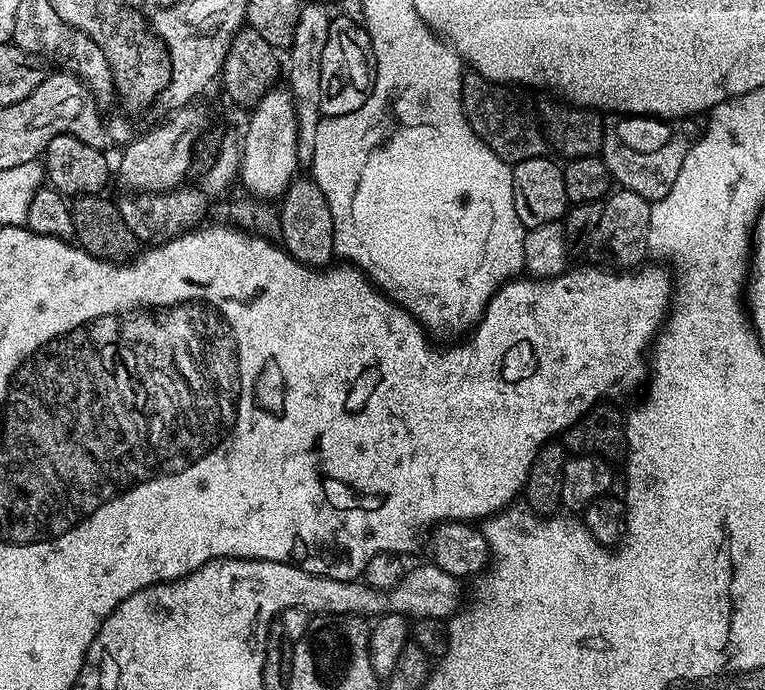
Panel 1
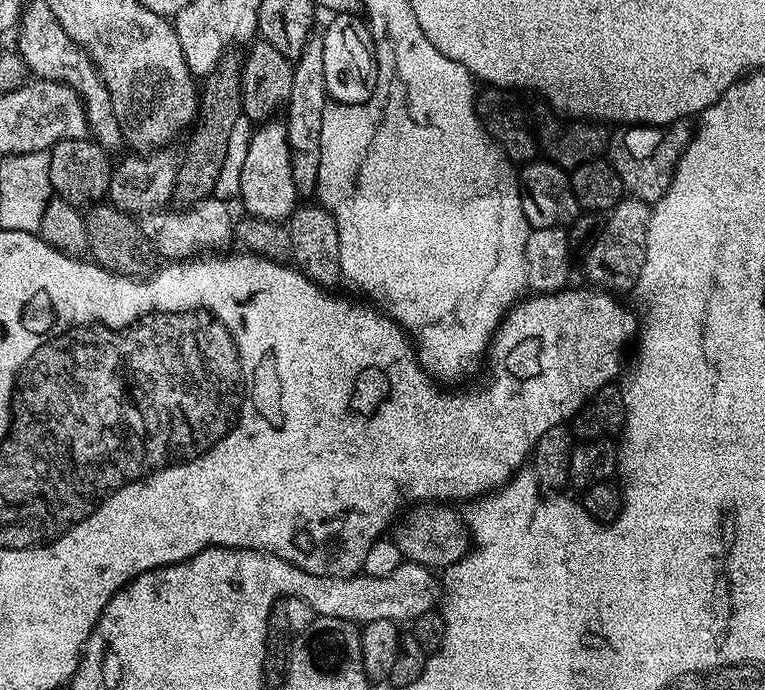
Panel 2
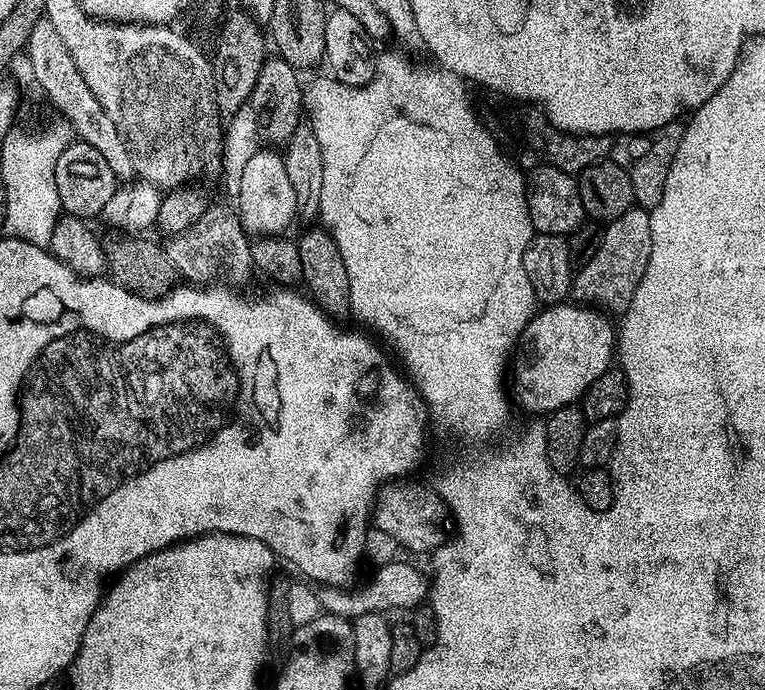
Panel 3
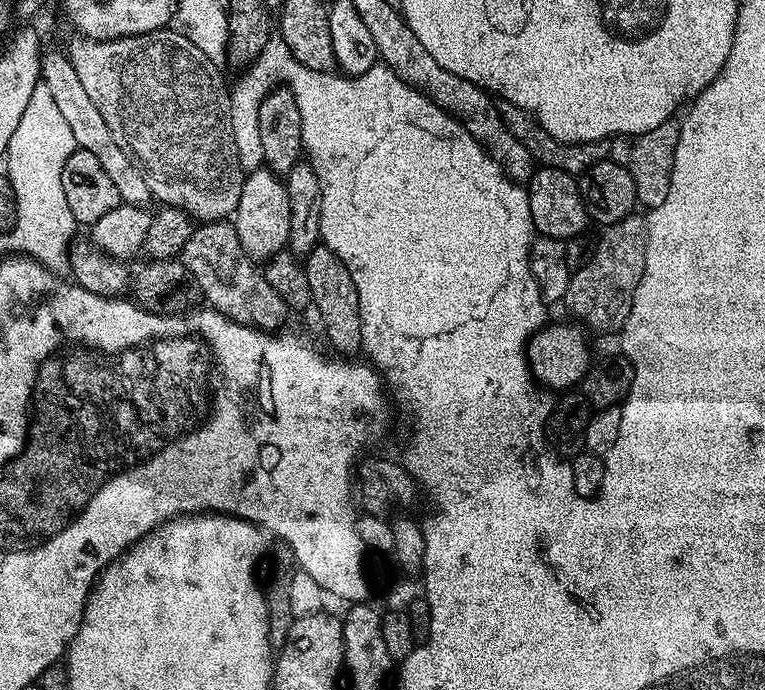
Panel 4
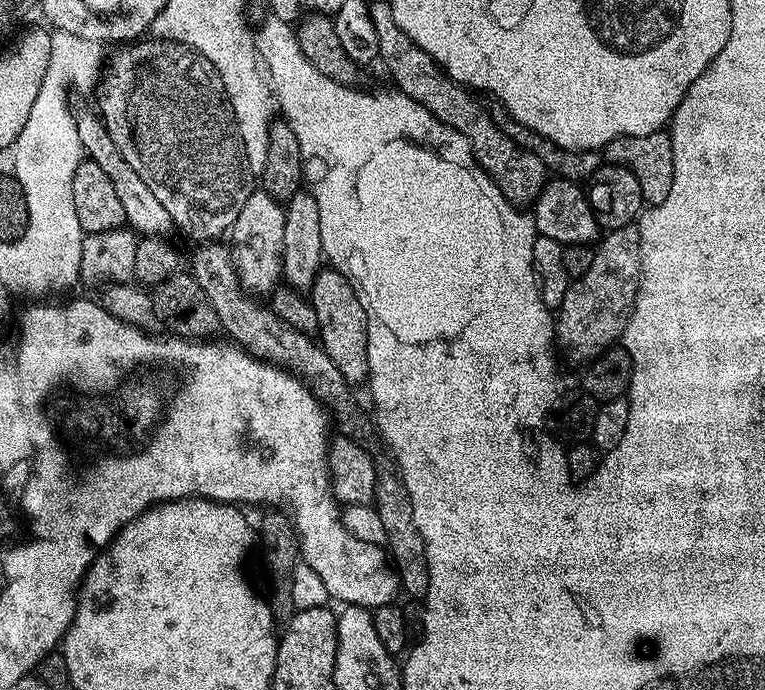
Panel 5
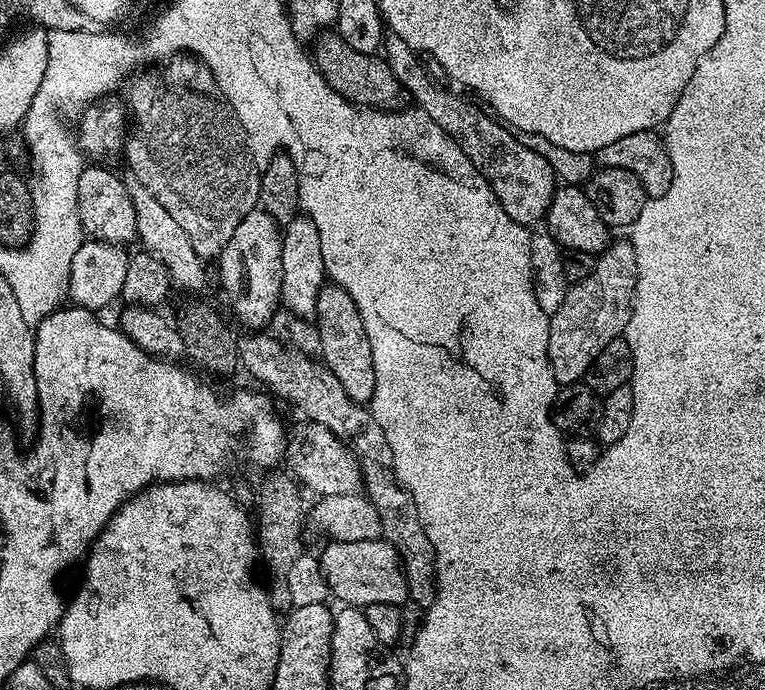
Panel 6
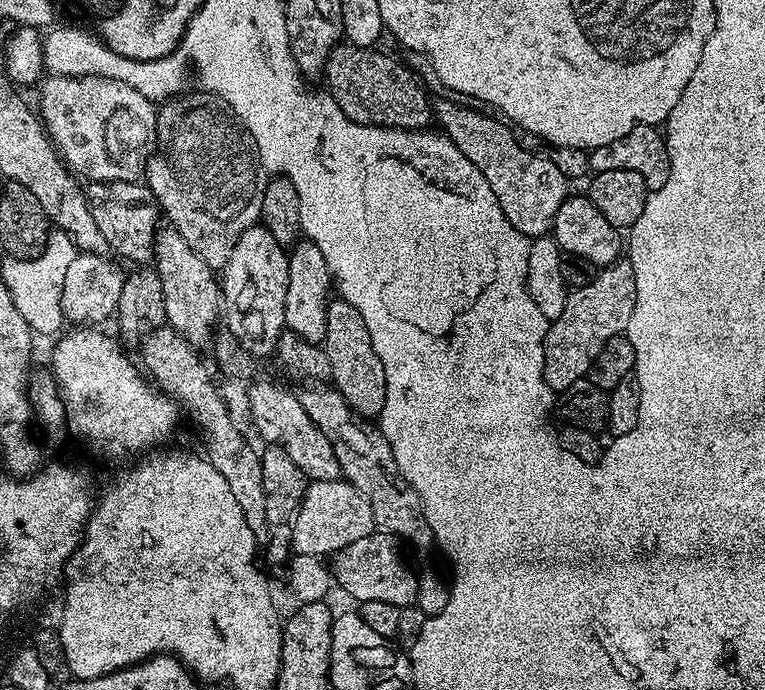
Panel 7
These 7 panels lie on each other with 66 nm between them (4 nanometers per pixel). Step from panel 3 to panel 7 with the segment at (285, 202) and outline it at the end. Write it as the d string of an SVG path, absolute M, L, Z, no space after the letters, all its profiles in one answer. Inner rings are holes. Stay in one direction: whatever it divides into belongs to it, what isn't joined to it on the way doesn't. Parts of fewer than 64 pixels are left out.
M257 222L245 230L242 238L234 246L230 258L222 269L222 316L228 319L226 329L241 343L242 347L252 357L273 355L276 343L281 334L286 331L286 282L290 278L288 269L288 252L285 245L274 242L274 234L264 228L263 223Z

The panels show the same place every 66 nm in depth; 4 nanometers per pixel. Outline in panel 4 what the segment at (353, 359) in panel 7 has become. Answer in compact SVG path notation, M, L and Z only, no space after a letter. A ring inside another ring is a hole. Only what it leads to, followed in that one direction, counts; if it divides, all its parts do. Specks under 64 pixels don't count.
M323 242L309 250L303 257L306 282L310 282L310 294L312 295L311 307L316 308L320 315L320 324L324 327L324 336L337 348L340 354L356 354L361 351L362 345L362 318L358 306L358 290L354 290L354 278L350 278L350 270Z

